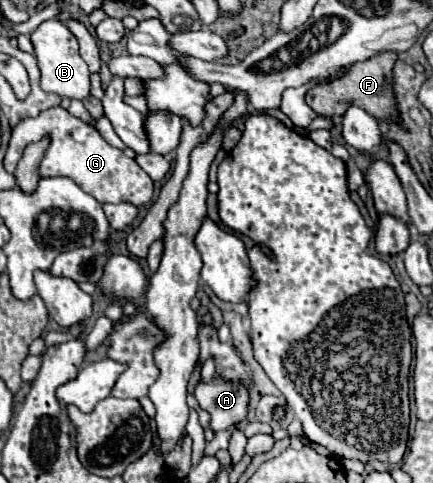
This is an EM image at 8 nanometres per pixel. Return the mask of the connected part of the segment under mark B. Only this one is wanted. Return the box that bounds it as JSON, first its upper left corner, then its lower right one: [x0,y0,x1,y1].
[32,20,90,98]

